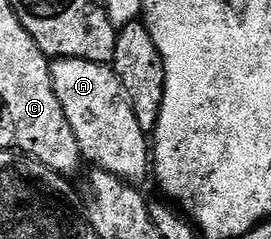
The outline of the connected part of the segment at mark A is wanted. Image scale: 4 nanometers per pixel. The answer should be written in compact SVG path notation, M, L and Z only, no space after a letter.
M66 58L53 59L52 85L58 102L62 102L62 114L78 138L81 157L92 163L93 169L109 172L129 184L139 185L150 176L150 136L138 126L134 118L134 106L112 67L89 60Z

